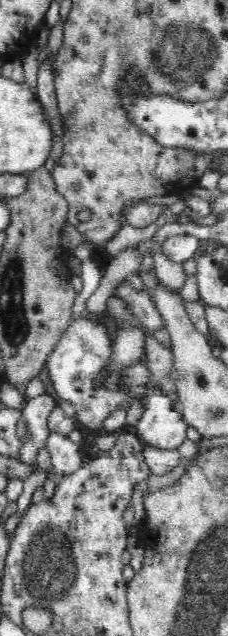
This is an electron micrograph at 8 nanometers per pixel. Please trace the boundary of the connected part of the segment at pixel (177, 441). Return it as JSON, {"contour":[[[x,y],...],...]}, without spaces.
{"contour":[[[162,392],[153,393],[147,401],[144,416],[137,425],[136,435],[139,440],[149,448],[155,448],[157,451],[169,451],[179,449],[183,442],[187,440],[187,431],[189,425],[184,423],[180,412],[174,412],[172,403],[161,396]]]}

